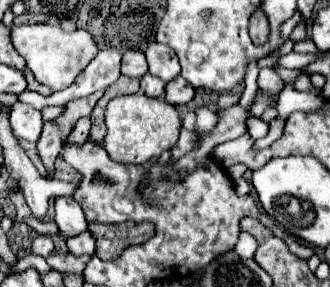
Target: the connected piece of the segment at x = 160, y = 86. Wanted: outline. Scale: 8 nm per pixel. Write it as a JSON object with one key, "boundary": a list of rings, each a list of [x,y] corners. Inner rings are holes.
{"boundary":[[[145,74],[145,76],[141,78],[141,92],[147,94],[149,98],[161,98],[163,92],[165,92],[165,82],[159,80],[157,76]]]}

